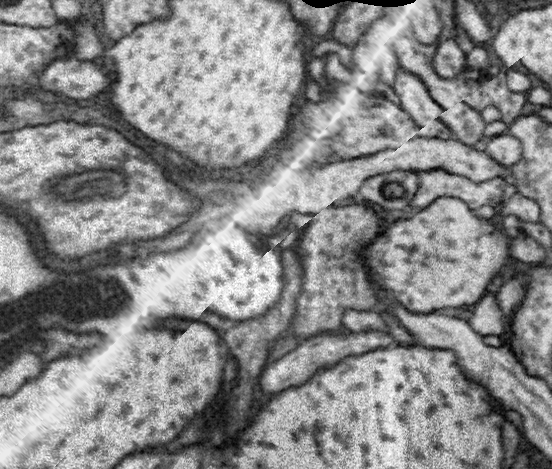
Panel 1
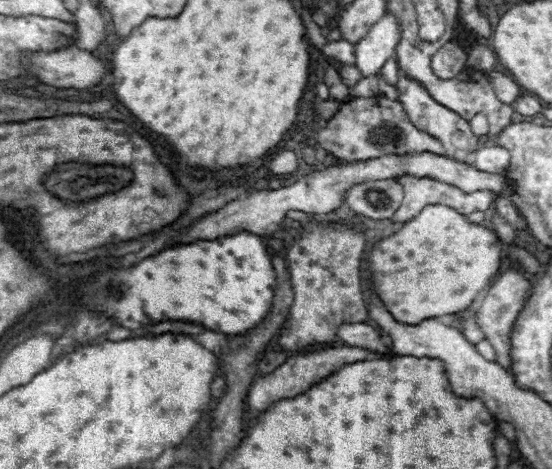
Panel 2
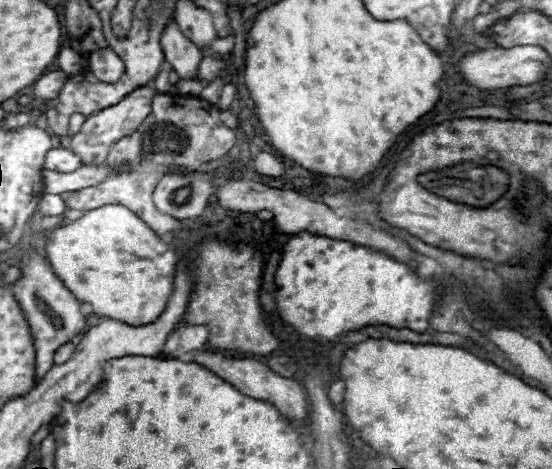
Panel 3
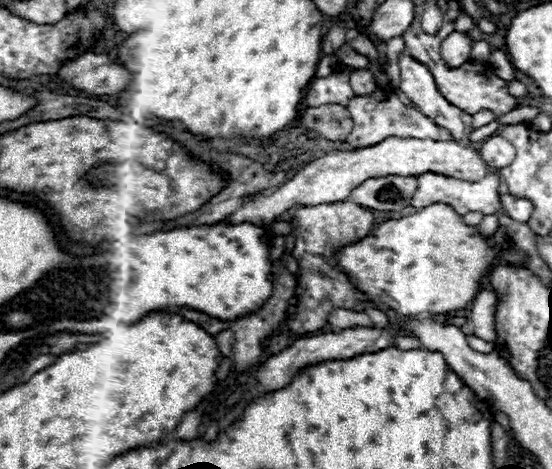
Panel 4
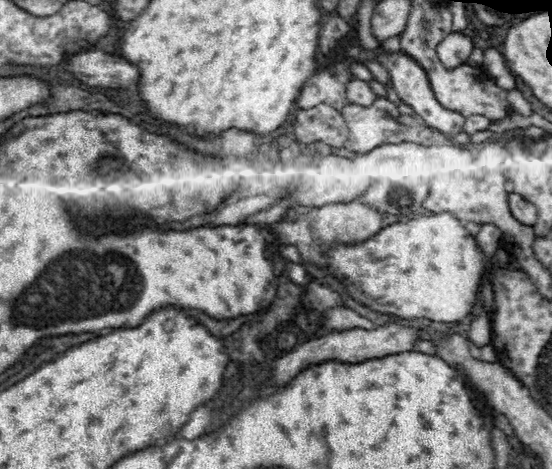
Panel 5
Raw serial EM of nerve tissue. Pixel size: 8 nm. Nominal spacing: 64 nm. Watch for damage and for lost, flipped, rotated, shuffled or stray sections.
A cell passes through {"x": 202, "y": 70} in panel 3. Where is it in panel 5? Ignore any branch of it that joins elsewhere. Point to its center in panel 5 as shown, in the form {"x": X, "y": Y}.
{"x": 359, "y": 93}

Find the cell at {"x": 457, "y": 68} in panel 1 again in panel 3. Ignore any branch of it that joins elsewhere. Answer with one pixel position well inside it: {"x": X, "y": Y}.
{"x": 104, "y": 64}

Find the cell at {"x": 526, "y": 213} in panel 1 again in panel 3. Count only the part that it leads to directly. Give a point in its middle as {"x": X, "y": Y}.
{"x": 52, "y": 205}

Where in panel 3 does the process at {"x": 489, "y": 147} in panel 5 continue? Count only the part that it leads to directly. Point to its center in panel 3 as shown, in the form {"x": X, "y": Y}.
{"x": 61, "y": 160}

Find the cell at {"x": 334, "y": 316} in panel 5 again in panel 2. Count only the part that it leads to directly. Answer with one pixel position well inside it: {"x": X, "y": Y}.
{"x": 363, "y": 336}

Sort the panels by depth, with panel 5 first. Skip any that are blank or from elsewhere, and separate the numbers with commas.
5, 4, 1, 2, 3

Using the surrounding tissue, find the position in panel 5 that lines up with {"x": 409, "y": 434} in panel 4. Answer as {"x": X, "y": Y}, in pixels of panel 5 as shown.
{"x": 413, "y": 440}

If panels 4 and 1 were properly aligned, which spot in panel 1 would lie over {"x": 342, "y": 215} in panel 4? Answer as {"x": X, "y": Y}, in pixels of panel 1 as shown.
{"x": 351, "y": 211}

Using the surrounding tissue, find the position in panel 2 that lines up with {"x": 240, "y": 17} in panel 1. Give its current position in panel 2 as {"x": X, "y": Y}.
{"x": 250, "y": 7}

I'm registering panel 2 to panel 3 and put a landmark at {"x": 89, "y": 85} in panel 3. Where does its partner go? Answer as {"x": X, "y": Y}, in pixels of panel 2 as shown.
{"x": 462, "y": 85}

